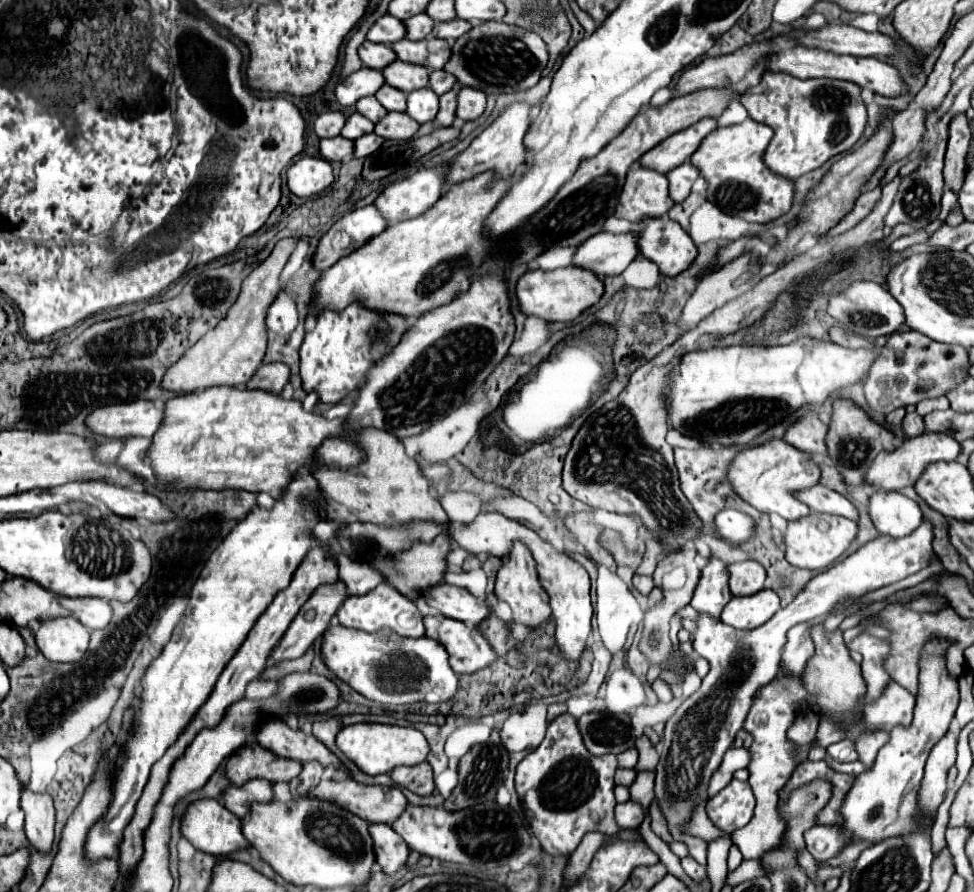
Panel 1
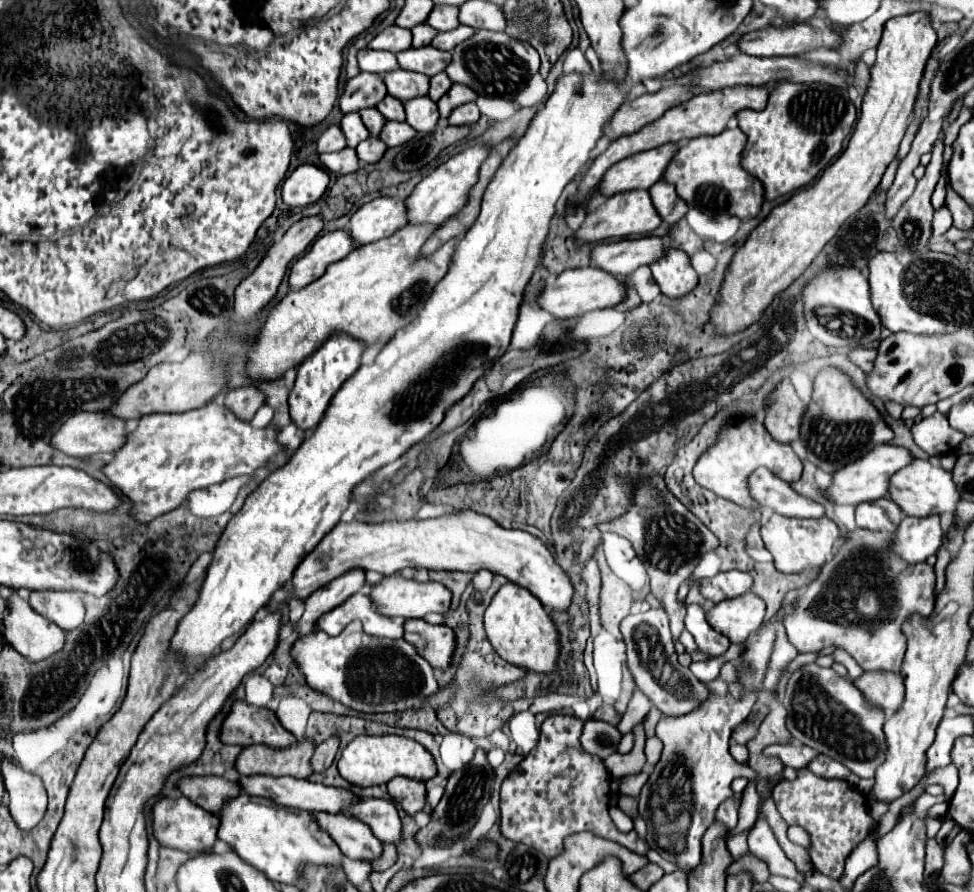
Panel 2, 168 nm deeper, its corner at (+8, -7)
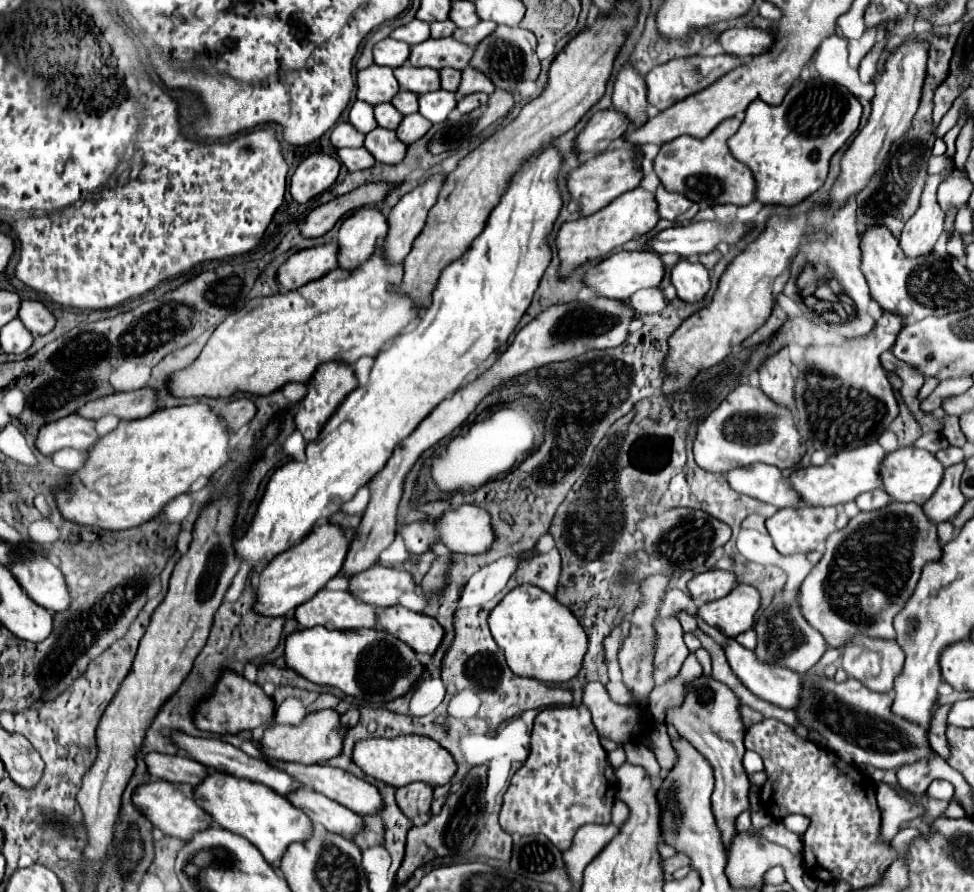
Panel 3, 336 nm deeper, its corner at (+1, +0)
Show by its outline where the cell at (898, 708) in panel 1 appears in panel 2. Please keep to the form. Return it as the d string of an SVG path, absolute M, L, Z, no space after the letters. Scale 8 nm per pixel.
M863 672L857 680L851 680L865 698L883 708L885 714L893 714L903 702L903 680L901 676L893 676L893 672Z

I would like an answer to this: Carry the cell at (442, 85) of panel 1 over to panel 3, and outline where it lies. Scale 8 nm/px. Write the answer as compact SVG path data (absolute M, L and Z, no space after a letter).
M442 69L440 71L440 79L442 79L442 89L446 89L446 91L456 91L458 89L458 85L460 85L460 77L462 73L458 71L458 69Z

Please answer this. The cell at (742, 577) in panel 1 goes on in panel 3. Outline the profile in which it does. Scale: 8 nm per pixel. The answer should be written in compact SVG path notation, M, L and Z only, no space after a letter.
M710 569L690 579L688 591L694 599L700 599L706 603L706 601L714 601L728 595L736 585L738 585L736 573L724 571L724 569Z

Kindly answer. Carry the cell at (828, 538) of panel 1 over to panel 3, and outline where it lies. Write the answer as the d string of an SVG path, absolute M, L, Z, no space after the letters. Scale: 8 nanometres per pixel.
M802 505L796 509L780 509L770 519L766 519L766 529L774 539L774 547L782 555L794 555L794 553L812 553L822 551L826 545L826 539L848 525L848 517L842 509L842 505L836 507L812 507Z

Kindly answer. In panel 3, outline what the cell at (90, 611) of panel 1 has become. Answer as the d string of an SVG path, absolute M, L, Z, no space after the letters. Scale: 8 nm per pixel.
M32 557L28 565L12 565L12 575L30 595L32 601L48 609L50 613L68 611L72 597L68 583L58 567L54 567L46 557Z

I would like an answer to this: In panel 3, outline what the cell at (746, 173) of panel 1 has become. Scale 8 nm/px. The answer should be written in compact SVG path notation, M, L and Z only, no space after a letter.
M736 117L722 121L708 137L696 139L690 135L682 135L660 147L660 153L654 159L654 171L662 185L668 191L676 191L692 199L694 203L718 205L718 203L734 203L748 205L756 199L756 181L752 171L734 159L728 149L728 139L740 129L740 121Z

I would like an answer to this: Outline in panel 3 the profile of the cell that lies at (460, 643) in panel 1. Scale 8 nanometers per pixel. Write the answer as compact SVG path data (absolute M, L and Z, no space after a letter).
M402 605L380 613L380 629L394 633L394 637L400 637L400 641L406 641L412 649L424 655L434 655L444 637L444 627L436 619Z

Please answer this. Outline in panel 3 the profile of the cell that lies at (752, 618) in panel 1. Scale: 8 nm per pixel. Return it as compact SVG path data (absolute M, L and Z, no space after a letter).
M738 585L722 599L704 603L698 615L718 627L726 637L736 637L754 627L754 615L760 609L760 593L750 585Z

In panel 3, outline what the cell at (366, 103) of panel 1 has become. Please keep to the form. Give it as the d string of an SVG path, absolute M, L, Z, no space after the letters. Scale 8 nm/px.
M380 103L374 107L374 117L380 127L384 129L396 129L402 121L402 113L398 113L392 103Z

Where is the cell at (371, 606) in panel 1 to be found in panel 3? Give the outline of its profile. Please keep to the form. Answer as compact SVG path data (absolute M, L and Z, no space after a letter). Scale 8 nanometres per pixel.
M322 589L320 593L316 593L316 597L312 597L312 601L306 601L304 605L300 605L296 609L294 617L298 619L300 627L316 627L316 625L322 625L326 629L342 629L342 631L362 629L362 627L376 629L376 623L378 623L378 607L356 599L350 591L326 591L326 589Z

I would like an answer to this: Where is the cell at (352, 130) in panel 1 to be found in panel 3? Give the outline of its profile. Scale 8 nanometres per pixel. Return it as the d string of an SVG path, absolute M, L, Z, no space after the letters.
M356 101L350 109L350 123L360 131L360 133L370 133L372 129L376 129L376 119L374 119L374 107L370 103L364 101Z

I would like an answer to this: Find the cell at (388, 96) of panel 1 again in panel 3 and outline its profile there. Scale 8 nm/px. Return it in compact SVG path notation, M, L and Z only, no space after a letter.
M398 91L396 97L392 99L392 105L402 113L402 115L410 115L418 111L418 95L410 93L410 91Z

